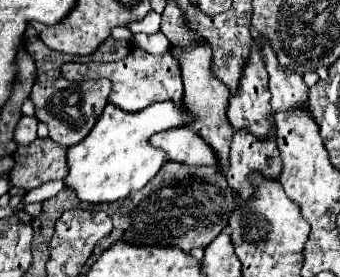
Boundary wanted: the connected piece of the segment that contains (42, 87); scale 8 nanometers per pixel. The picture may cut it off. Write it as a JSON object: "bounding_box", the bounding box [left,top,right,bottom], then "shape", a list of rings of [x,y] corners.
{"bounding_box":[25,33,111,147],"shape":[[[35,33],[27,35],[25,49],[35,59],[35,65],[37,65],[37,81],[31,91],[31,99],[37,109],[35,111],[37,119],[49,127],[49,137],[55,143],[61,143],[65,147],[77,145],[79,141],[85,139],[85,135],[97,123],[97,117],[103,113],[107,105],[107,97],[111,93],[111,85],[107,83],[107,79],[83,81],[83,83],[73,83],[73,81],[63,79],[59,73],[59,67],[65,61],[71,61],[71,57],[65,53],[51,51]]]}

